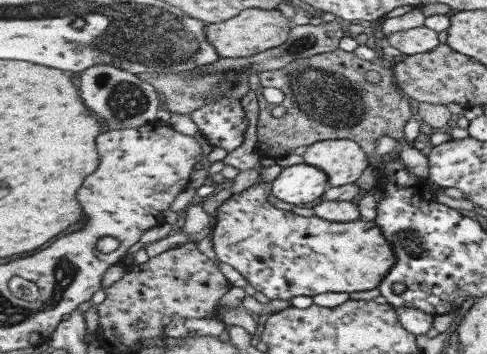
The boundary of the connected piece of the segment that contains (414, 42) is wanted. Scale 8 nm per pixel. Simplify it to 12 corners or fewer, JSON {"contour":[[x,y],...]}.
{"contour":[[411,28],[385,37],[408,56],[435,51],[437,30]]}

